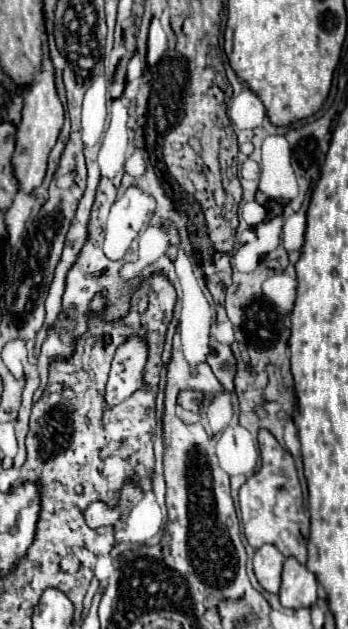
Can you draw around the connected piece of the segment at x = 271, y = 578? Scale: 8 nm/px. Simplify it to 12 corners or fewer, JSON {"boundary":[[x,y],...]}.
{"boundary":[[273,545],[255,551],[259,585],[279,593],[283,559]]}

